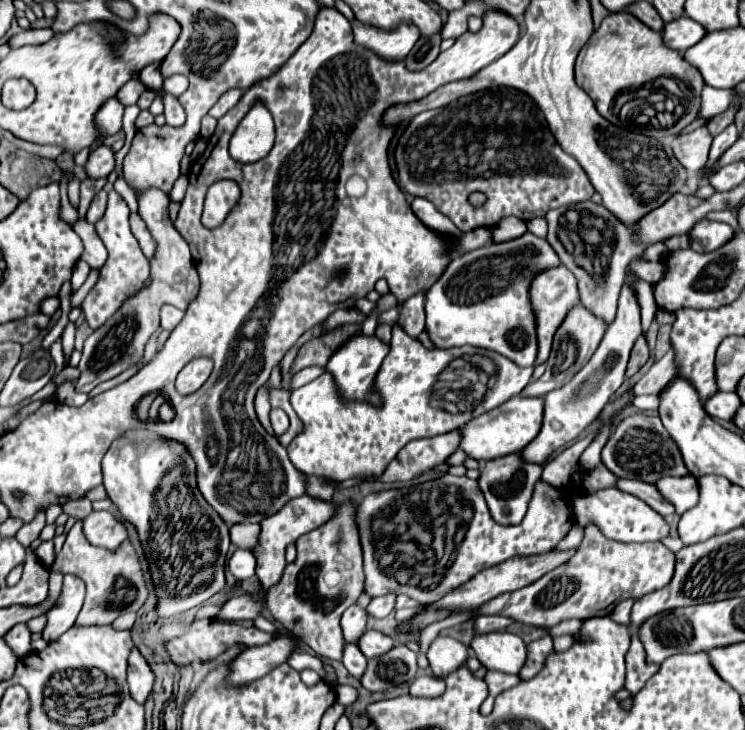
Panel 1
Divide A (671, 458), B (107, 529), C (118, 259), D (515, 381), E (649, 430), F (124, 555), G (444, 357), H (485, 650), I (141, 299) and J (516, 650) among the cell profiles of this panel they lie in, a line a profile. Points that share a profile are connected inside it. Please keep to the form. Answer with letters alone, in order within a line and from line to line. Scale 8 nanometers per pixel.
A E
B
C
D G
F
H J
I

